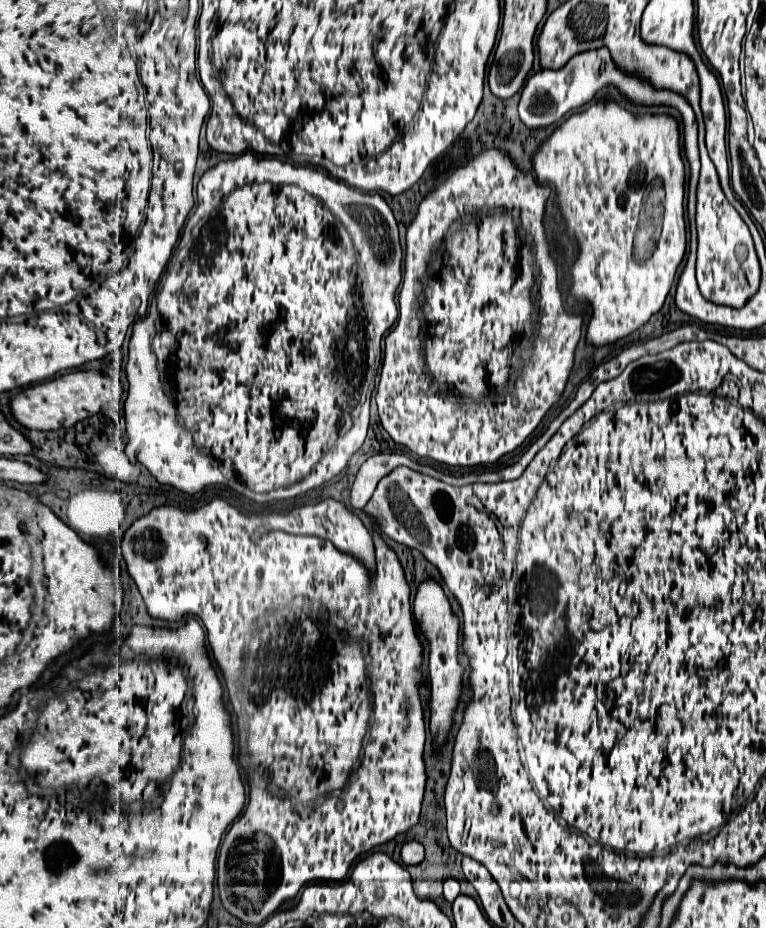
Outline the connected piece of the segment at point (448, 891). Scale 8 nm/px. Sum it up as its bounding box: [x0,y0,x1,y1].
[444,878,460,902]

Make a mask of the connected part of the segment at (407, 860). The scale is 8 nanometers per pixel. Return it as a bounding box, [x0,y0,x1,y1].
[400,840,424,864]

